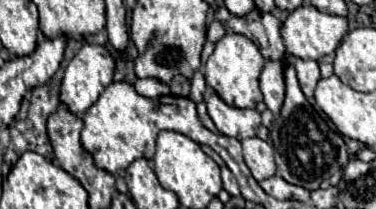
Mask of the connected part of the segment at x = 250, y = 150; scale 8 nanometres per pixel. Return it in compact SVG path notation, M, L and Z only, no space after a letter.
M247 138L241 140L243 144L243 158L247 168L251 170L251 176L257 182L263 182L271 176L275 176L275 160L273 160L273 148L261 140L261 138Z

